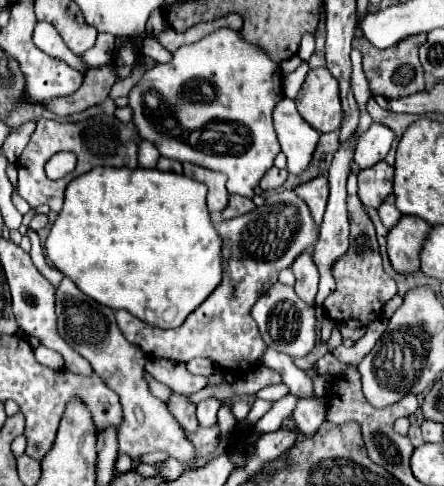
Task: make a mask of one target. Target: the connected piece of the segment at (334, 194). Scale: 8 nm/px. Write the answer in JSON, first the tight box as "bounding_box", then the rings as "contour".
{"bounding_box":[312,132,358,306],"contour":[[[354,132],[354,136],[350,136],[346,142],[342,142],[342,148],[334,154],[334,160],[332,160],[330,170],[328,170],[330,198],[328,198],[324,222],[320,224],[320,238],[318,238],[318,242],[314,246],[314,252],[312,252],[312,260],[316,262],[318,272],[320,272],[320,290],[318,290],[318,296],[316,296],[316,306],[322,306],[326,296],[336,288],[336,282],[334,282],[334,276],[332,276],[332,264],[348,250],[350,224],[348,224],[348,212],[346,212],[346,180],[348,180],[348,174],[350,174],[350,162],[354,160],[356,136],[358,136],[358,132]]]}

